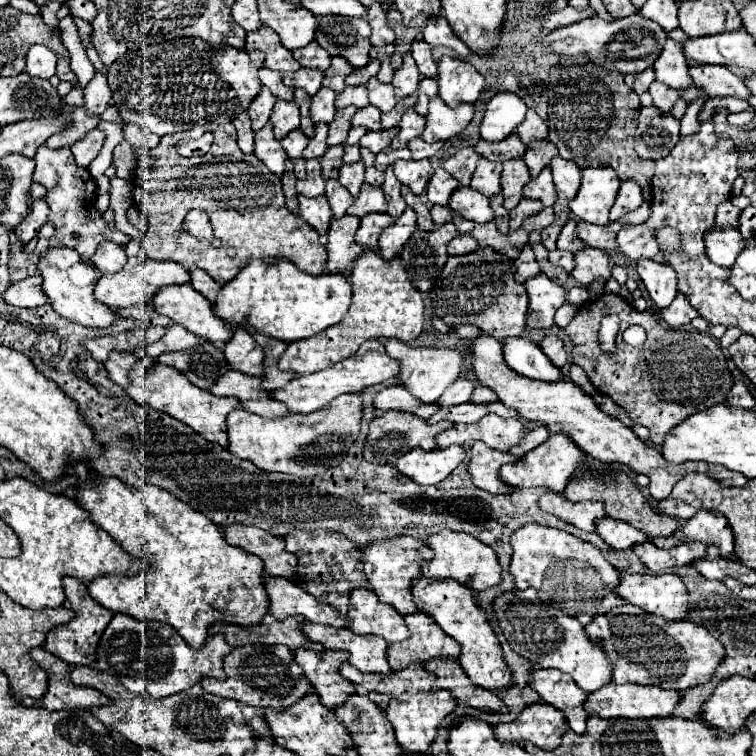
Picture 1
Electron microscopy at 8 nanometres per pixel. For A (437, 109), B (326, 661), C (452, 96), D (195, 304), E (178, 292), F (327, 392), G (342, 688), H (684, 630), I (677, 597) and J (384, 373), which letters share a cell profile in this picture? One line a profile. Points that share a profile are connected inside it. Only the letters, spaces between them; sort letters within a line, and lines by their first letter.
A
B G
C
D E
F J
H
I

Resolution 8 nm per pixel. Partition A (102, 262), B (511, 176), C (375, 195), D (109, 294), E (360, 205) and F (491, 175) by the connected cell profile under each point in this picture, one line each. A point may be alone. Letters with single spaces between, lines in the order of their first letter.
A
B
C E
D
F

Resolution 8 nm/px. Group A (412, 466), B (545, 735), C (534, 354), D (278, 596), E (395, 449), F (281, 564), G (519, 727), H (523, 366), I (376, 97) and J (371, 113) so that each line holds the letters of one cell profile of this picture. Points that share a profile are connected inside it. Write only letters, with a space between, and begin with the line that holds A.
A
B G
C H
D
E
F
I
J

